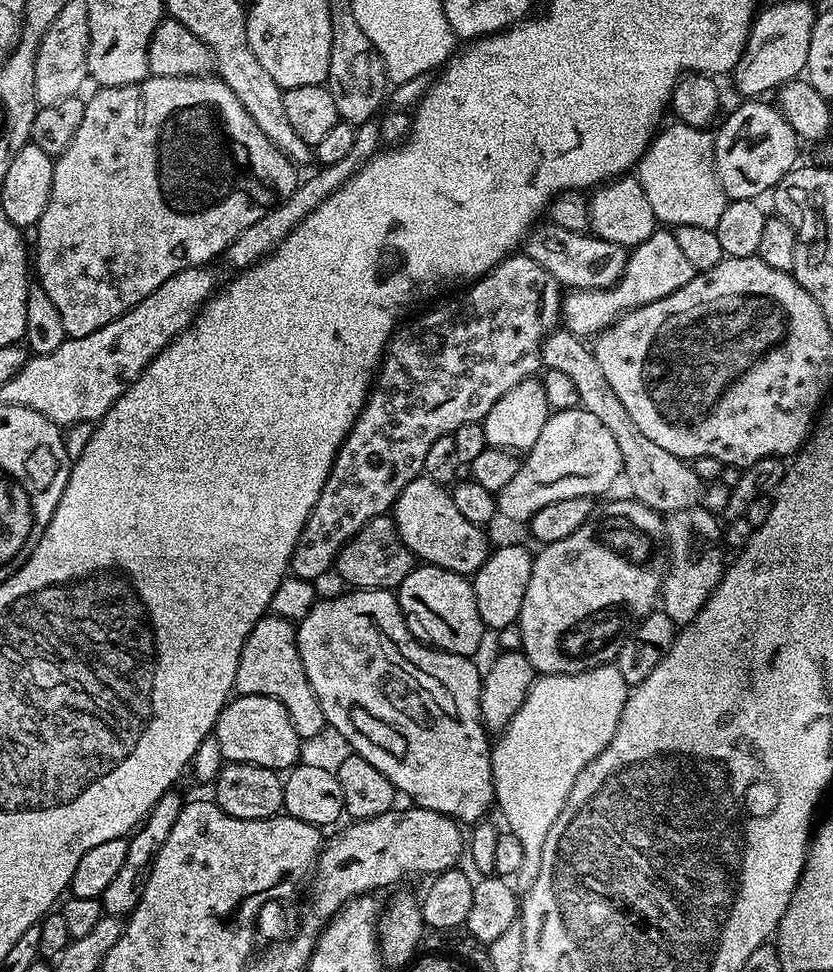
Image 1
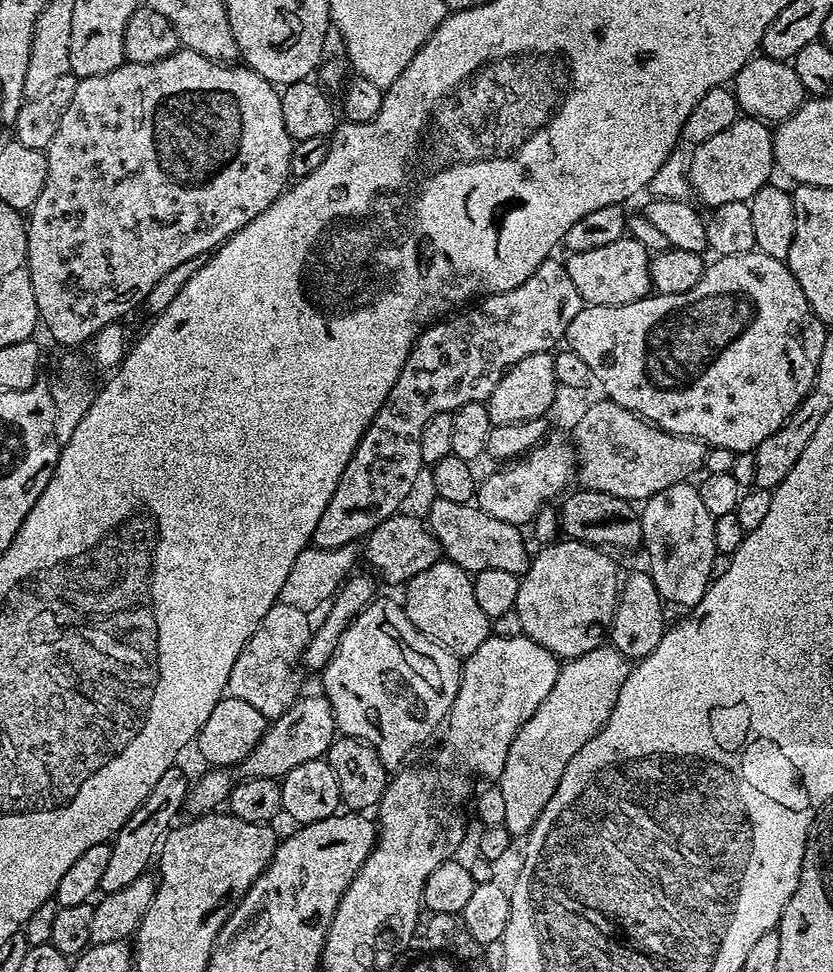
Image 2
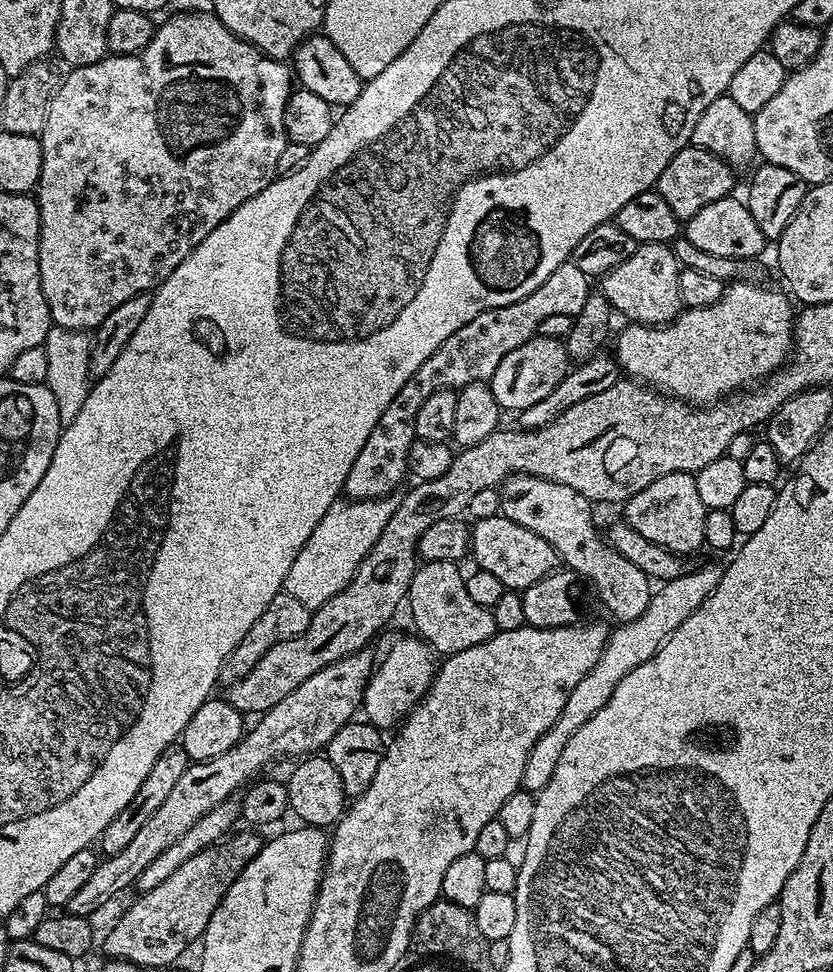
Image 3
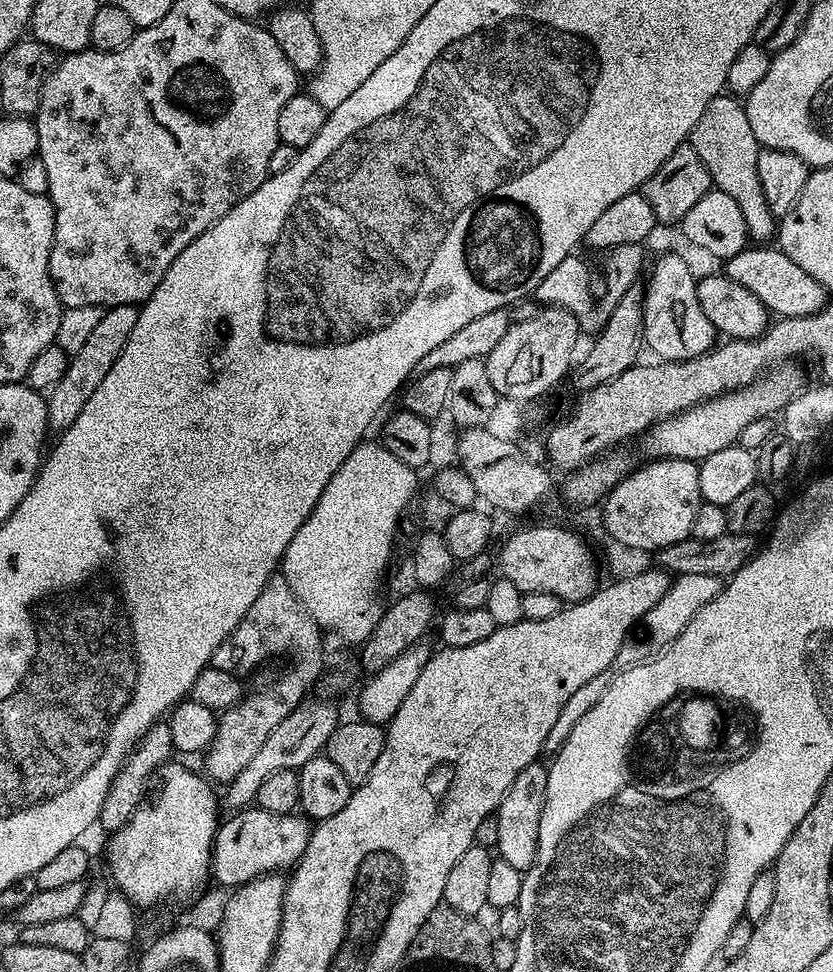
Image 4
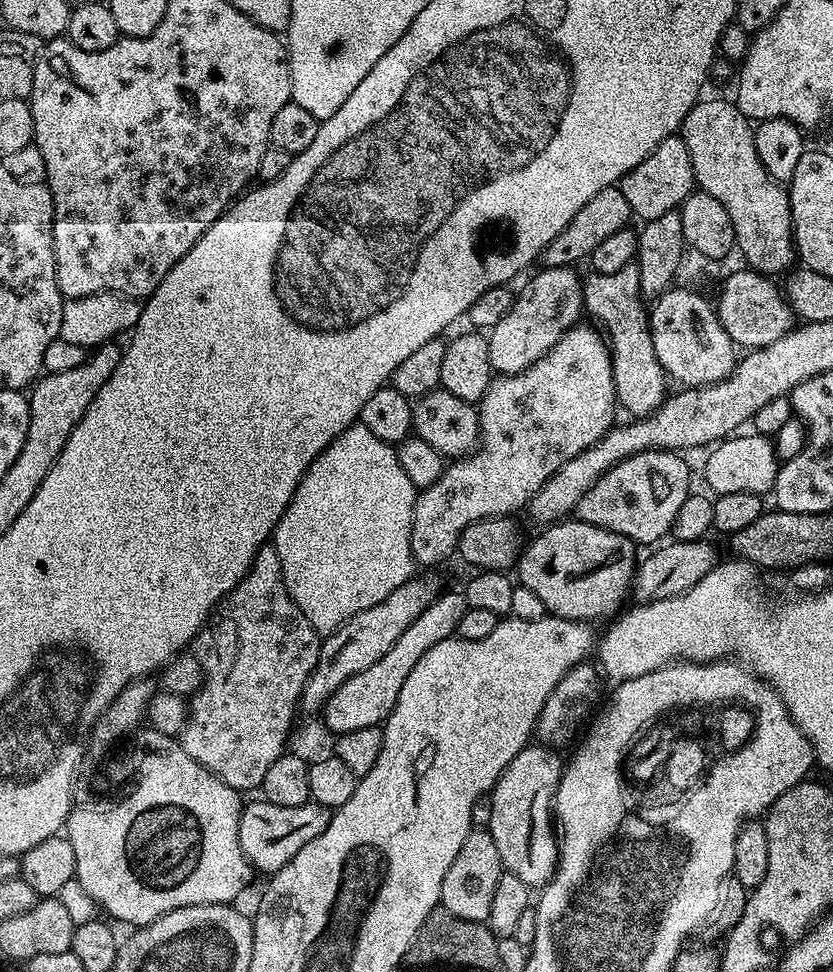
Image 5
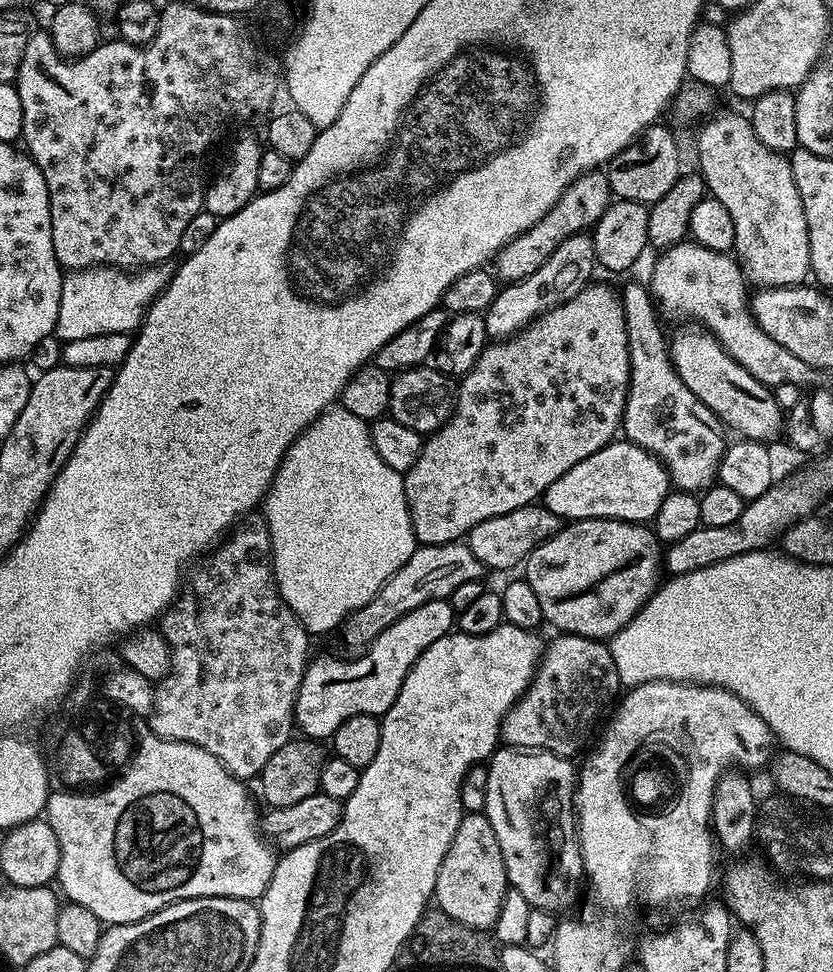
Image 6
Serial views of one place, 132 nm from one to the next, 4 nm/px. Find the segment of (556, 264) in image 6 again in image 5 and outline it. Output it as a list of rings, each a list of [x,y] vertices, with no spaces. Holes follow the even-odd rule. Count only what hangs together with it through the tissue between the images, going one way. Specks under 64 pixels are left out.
[[[575,267],[544,268],[524,288],[524,293],[517,295],[513,306],[487,333],[488,345],[490,346],[490,362],[493,373],[512,376],[516,372],[525,372],[538,358],[542,358],[554,347],[570,329],[575,328],[584,312],[586,289],[580,285],[580,276]]]

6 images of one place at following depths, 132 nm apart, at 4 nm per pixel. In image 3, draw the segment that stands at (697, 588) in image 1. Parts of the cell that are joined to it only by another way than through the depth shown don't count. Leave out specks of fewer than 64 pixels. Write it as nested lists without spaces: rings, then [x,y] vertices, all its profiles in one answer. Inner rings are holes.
[[[675,472],[666,474],[666,478],[658,478],[658,482],[650,482],[646,490],[638,490],[634,498],[623,501],[623,519],[638,534],[643,534],[647,540],[662,546],[680,556],[691,557],[691,552],[705,547],[704,514],[705,507],[698,494],[695,475],[691,472]]]

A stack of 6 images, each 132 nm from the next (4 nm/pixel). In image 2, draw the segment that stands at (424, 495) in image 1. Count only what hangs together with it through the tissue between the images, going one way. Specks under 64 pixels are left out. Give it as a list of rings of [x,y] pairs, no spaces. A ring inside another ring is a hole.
[[[433,499],[428,508],[426,523],[438,538],[441,553],[461,570],[475,574],[493,568],[510,570],[510,574],[521,577],[528,569],[530,551],[524,545],[524,536],[517,525],[490,518],[475,503],[459,504],[449,500]]]

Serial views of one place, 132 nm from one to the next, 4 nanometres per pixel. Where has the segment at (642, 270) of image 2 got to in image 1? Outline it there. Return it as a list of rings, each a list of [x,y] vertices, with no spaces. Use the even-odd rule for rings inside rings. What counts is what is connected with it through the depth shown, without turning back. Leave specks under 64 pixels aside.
[[[550,222],[537,223],[529,231],[522,248],[531,260],[538,262],[542,270],[556,279],[557,284],[568,290],[609,287],[623,272],[624,263],[628,260],[628,252],[622,245],[591,234],[564,230]]]

